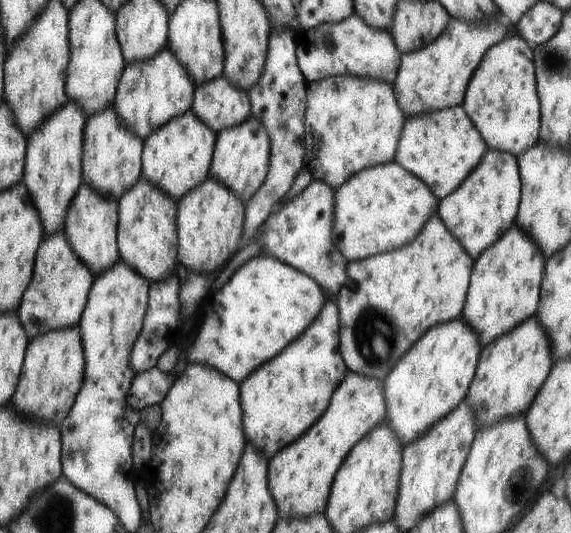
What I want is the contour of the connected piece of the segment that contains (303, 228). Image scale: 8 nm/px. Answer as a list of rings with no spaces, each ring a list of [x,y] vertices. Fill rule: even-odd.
[[[396,161],[378,164],[356,172],[336,190],[322,180],[312,180],[300,194],[288,197],[286,202],[274,208],[266,222],[258,228],[257,237],[264,246],[262,254],[274,256],[276,260],[282,260],[292,268],[304,272],[320,284],[323,292],[328,292],[326,298],[336,300],[340,288],[346,284],[346,268],[350,261],[376,256],[378,252],[386,252],[390,248],[406,246],[406,242],[414,238],[416,232],[426,224],[426,218],[432,216],[432,212],[438,208],[438,200],[430,192],[430,188],[426,188],[425,182],[416,178],[412,172],[406,172]]]

